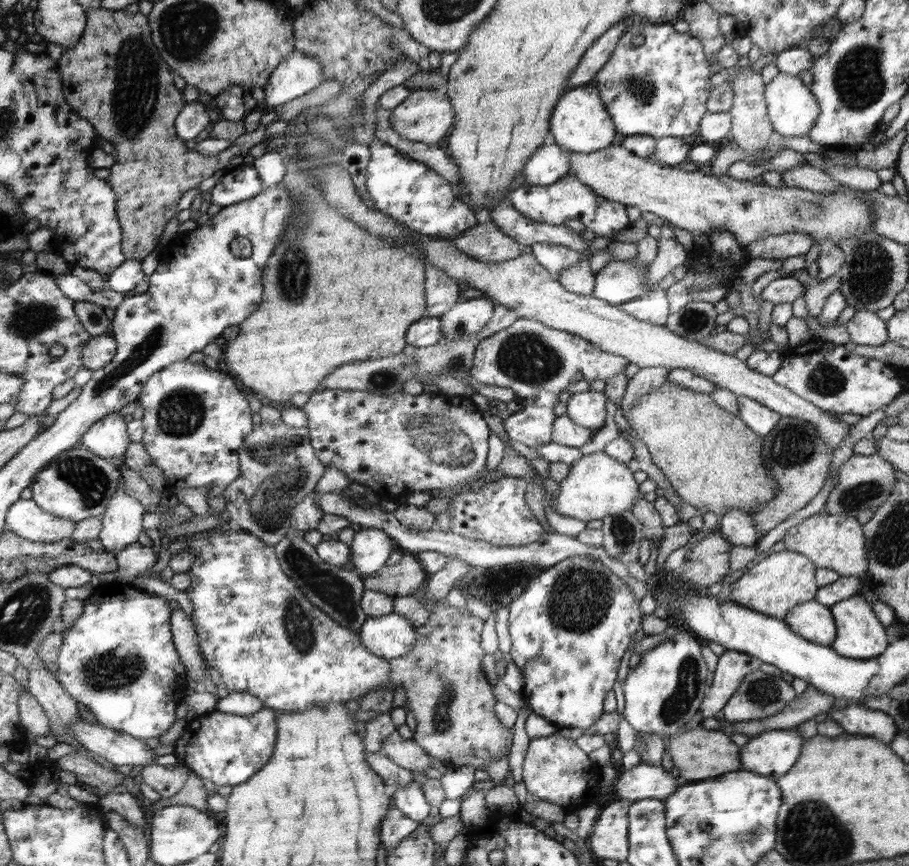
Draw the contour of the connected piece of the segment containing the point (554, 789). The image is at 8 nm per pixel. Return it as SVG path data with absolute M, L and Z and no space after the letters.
M557 731L547 737L533 738L528 745L523 762L524 784L530 794L546 802L558 804L567 811L577 810L596 796L600 768L590 761L574 739L568 739Z

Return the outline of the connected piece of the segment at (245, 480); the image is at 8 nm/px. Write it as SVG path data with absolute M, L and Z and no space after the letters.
M263 420L246 435L246 446L238 454L242 454L242 478L221 494L226 500L229 522L273 547L292 530L294 508L306 496L311 496L327 466L316 454L308 427L270 424Z

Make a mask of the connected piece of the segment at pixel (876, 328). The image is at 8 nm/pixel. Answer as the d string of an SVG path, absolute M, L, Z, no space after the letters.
M859 310L844 324L850 341L868 346L880 346L889 341L887 324L871 310Z

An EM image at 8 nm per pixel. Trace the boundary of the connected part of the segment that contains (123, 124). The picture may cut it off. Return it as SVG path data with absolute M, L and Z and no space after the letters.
M104 7L87 9L88 24L75 48L64 50L57 61L61 71L62 87L65 88L65 101L74 112L88 119L94 131L108 140L116 150L115 163L110 167L107 182L114 182L114 195L118 194L118 218L122 218L121 229L124 231L122 248L126 259L142 262L148 252L152 252L162 238L164 226L179 210L176 208L180 196L188 191L195 193L202 180L214 176L216 170L228 169L229 162L256 144L268 139L268 125L259 125L252 133L245 133L215 156L206 156L196 151L192 144L176 134L174 124L178 114L184 108L184 95L176 86L176 76L169 64L161 57L153 42L148 16L138 10L128 13L125 10L108 10Z

